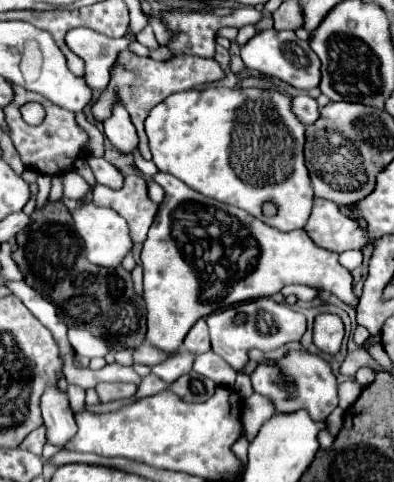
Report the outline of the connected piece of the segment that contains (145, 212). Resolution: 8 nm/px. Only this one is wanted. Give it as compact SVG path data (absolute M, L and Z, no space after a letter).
M127 175L123 189L113 191L109 187L95 187L95 205L115 209L129 225L129 233L135 249L139 249L147 237L147 231L159 211L159 205L153 203L147 195L147 183L139 175Z

